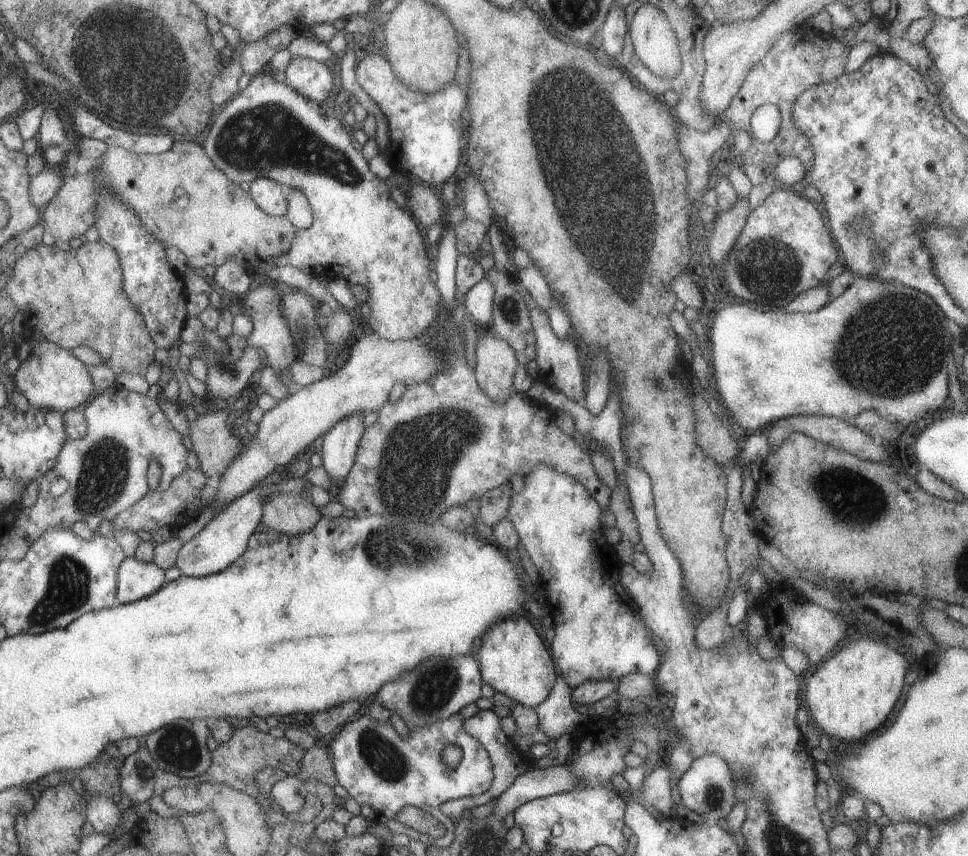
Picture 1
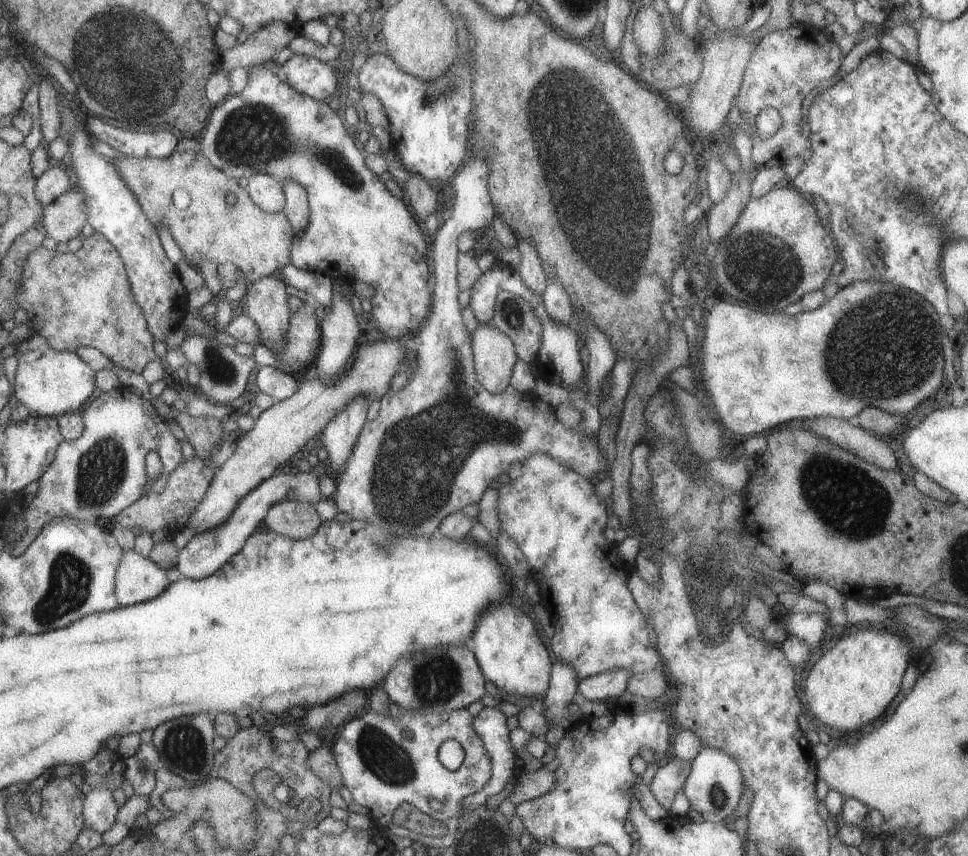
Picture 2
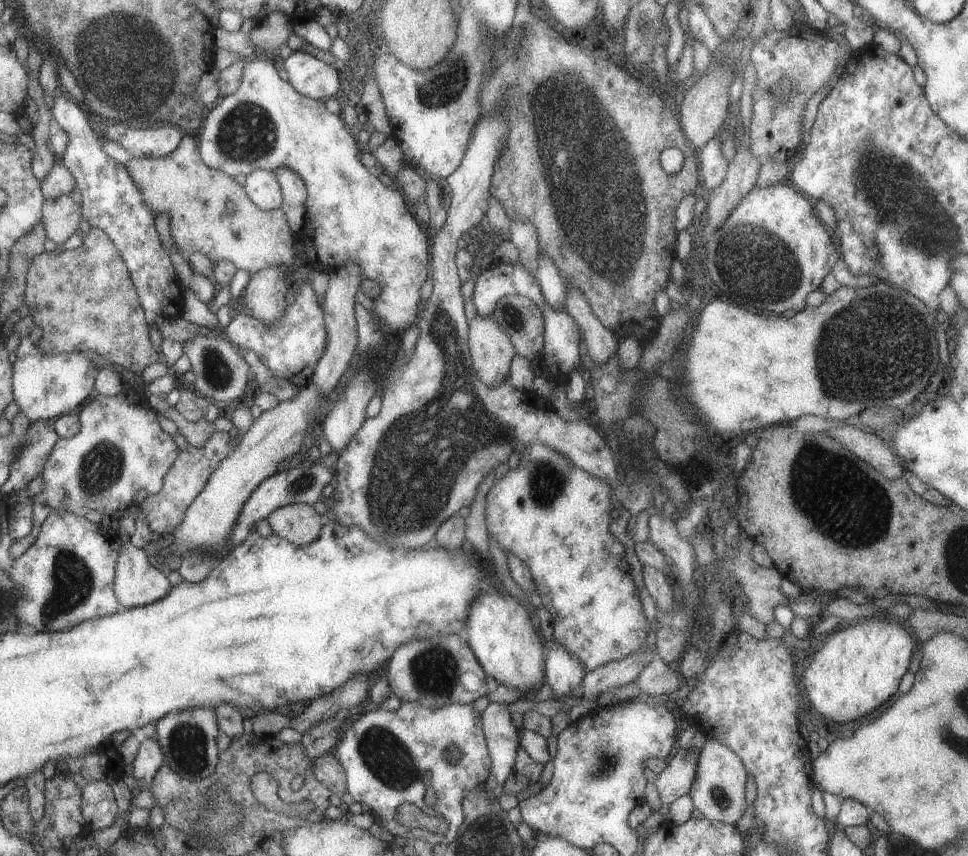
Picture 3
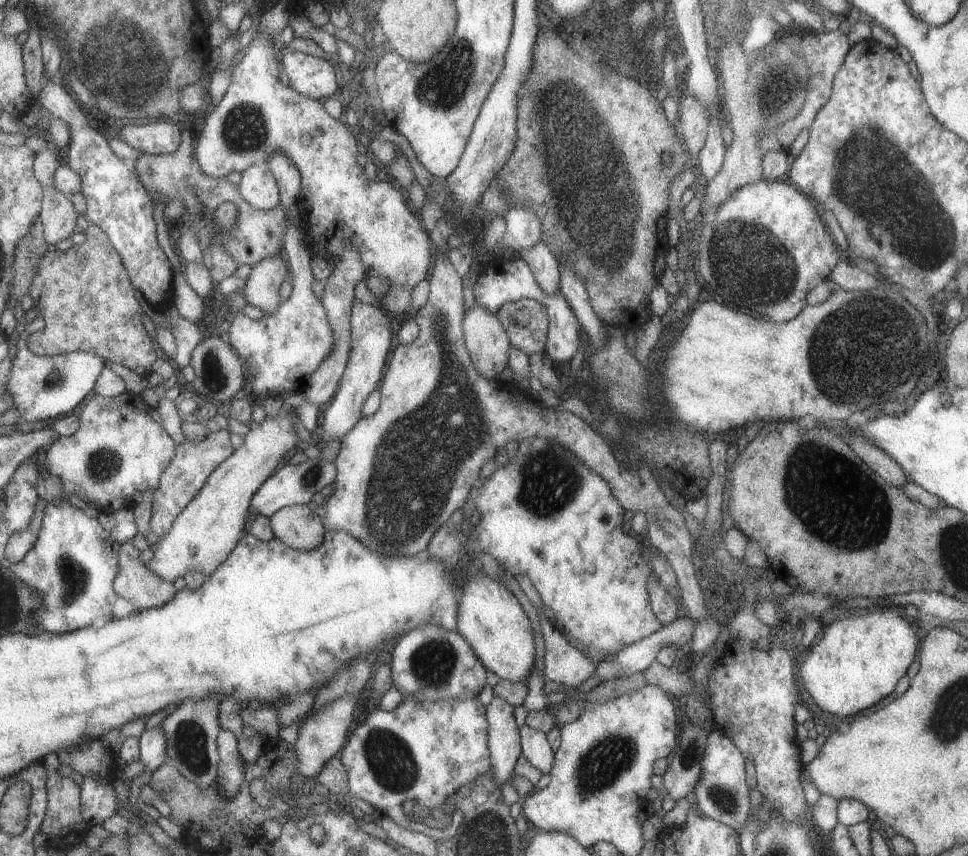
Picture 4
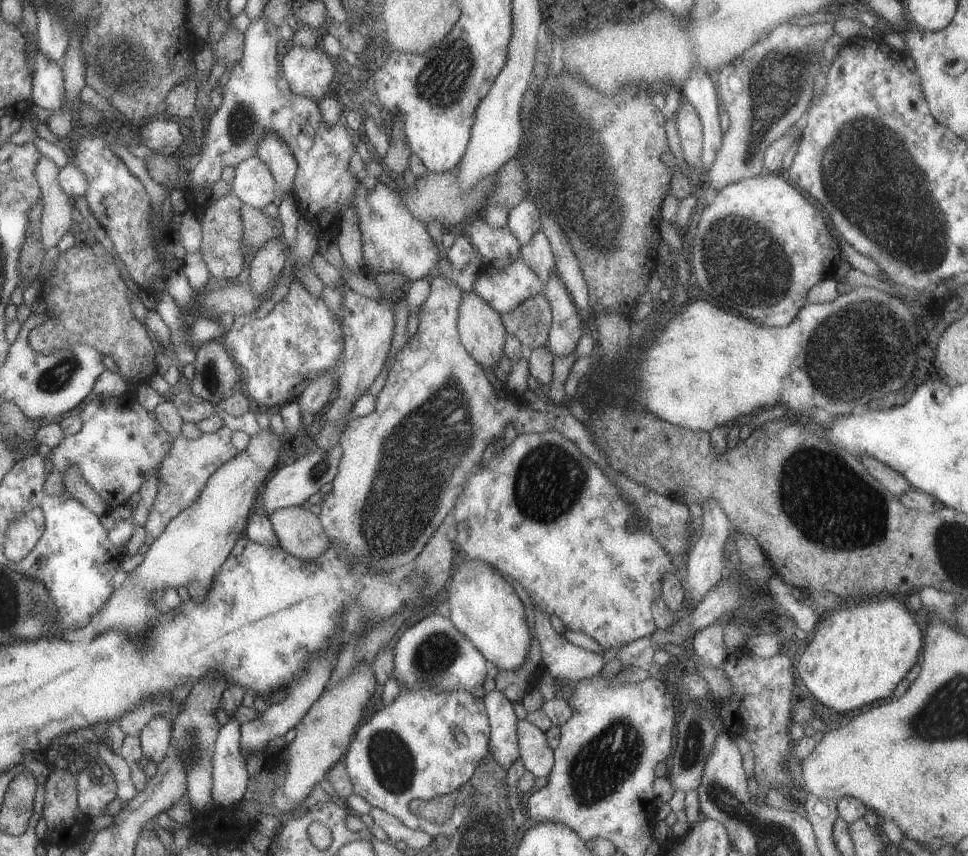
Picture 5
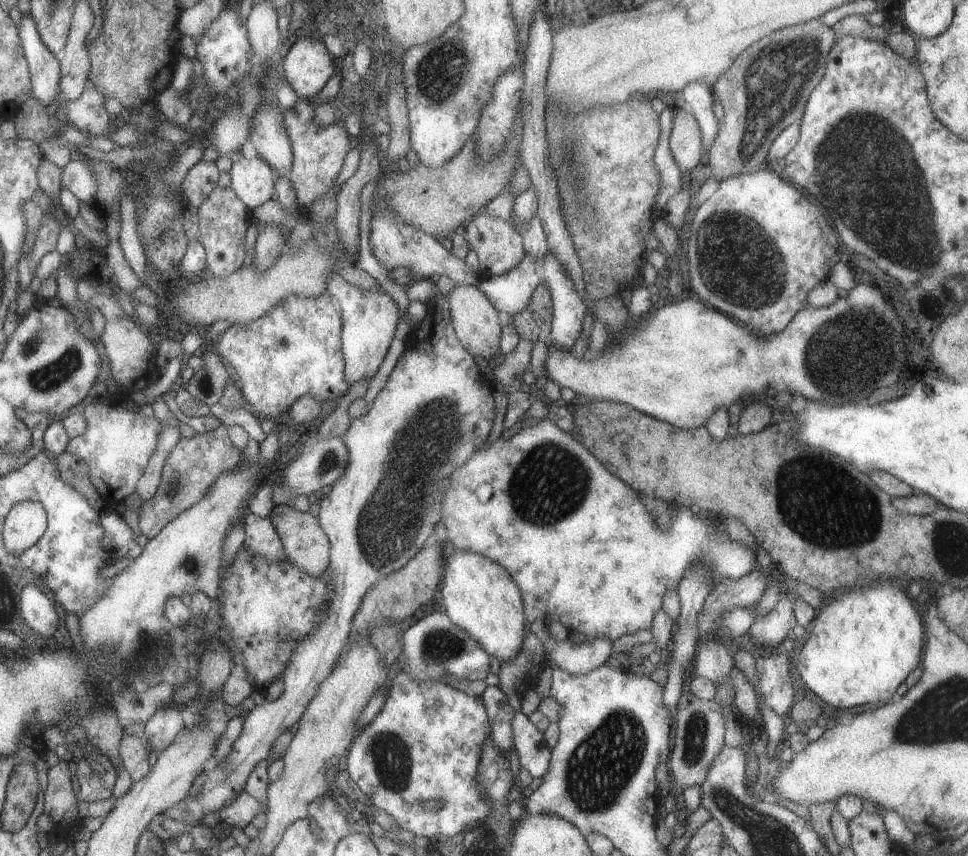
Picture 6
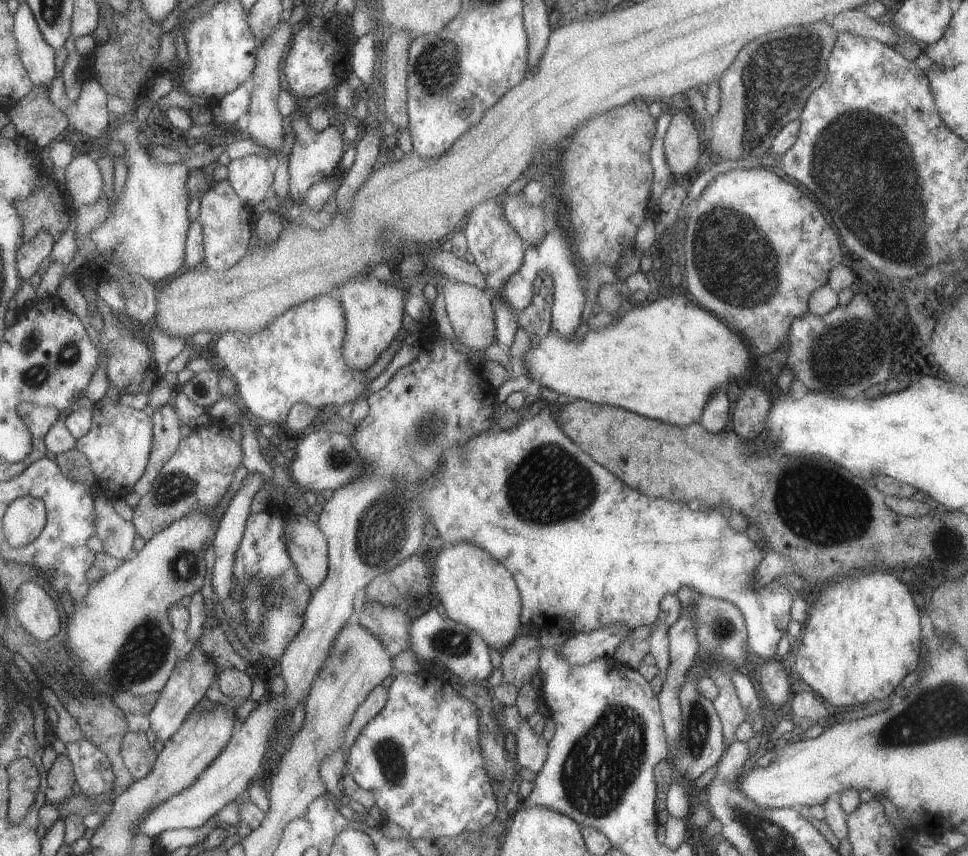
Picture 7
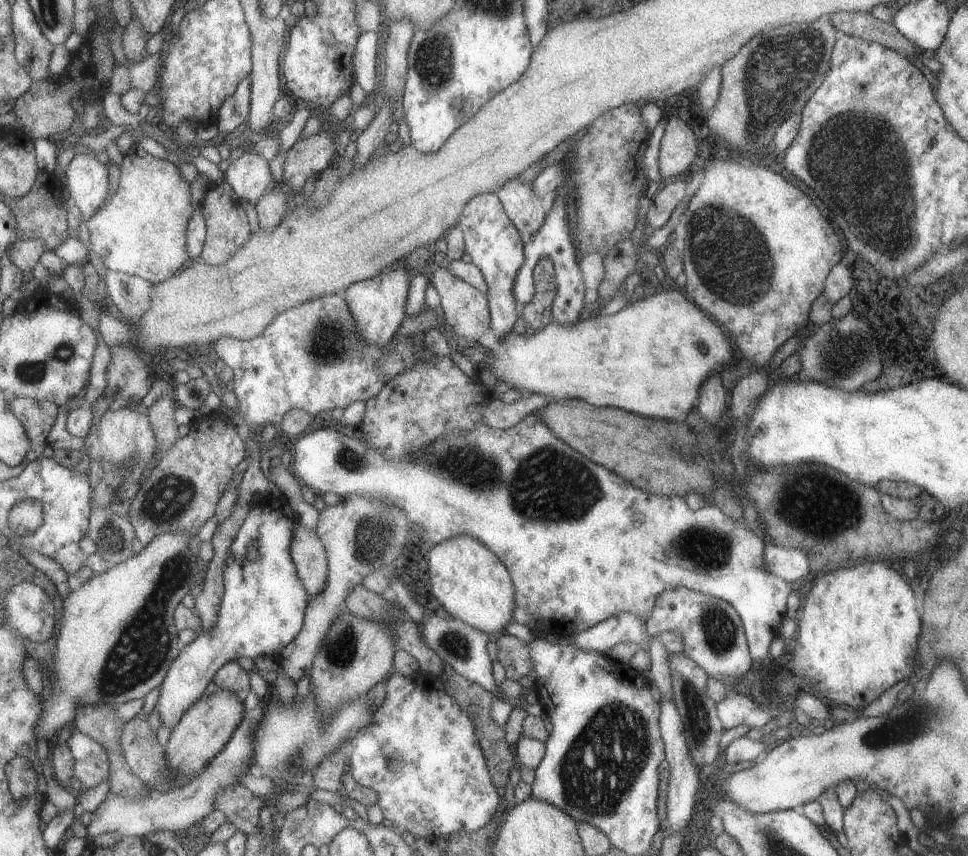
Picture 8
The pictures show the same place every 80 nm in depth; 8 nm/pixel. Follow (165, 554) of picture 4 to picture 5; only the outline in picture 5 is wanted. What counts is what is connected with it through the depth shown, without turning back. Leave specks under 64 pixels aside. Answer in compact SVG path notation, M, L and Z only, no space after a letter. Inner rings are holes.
M270 429L259 430L255 436L249 437L245 450L219 466L203 486L195 503L179 512L167 524L149 545L140 564L125 574L125 580L99 608L91 621L93 628L97 626L95 634L99 636L107 630L119 630L125 634L133 632L133 638L143 638L143 632L149 628L151 620L161 616L153 606L155 592L163 592L165 588L177 590L191 582L199 582L205 590L209 590L235 542L244 533L247 518L265 478L277 462L279 447L282 444L288 446L292 441L286 435L275 436Z

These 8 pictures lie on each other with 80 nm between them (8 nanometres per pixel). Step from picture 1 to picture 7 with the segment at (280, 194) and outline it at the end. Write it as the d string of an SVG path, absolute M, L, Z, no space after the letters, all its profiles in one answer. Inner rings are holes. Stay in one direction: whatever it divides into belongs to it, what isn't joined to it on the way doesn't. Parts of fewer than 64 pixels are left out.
M247 155L231 160L227 178L235 195L252 208L271 194L273 183L272 162L262 156Z

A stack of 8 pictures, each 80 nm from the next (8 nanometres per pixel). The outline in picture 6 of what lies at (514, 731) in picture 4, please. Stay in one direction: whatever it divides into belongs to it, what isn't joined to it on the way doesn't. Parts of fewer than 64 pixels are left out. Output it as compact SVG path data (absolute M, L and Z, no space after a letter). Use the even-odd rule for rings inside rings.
M487 686L479 698L486 711L491 742L499 752L507 754L514 744L509 724L511 710L505 702L505 694L498 690L498 686Z

